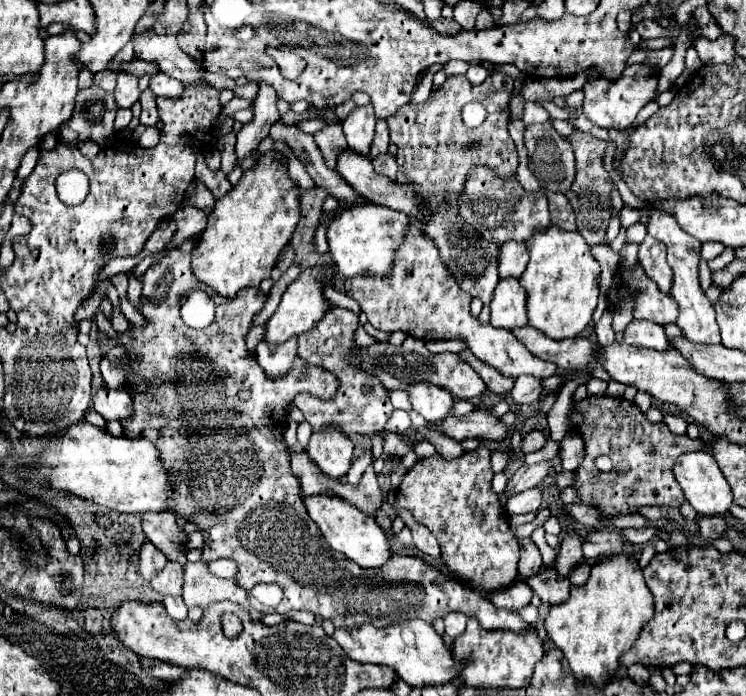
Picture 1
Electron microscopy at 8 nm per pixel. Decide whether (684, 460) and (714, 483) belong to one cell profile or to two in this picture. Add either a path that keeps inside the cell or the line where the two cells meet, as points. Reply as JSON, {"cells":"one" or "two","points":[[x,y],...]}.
{"cells":"one","points":[[711,483]]}

